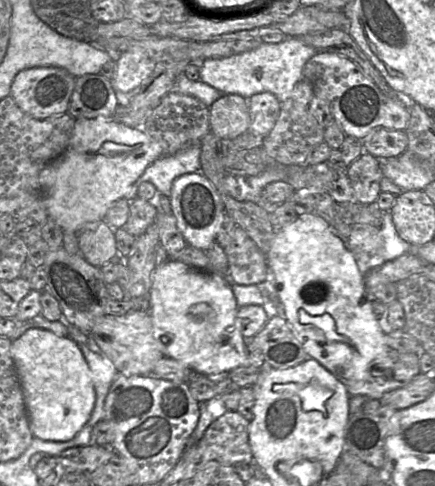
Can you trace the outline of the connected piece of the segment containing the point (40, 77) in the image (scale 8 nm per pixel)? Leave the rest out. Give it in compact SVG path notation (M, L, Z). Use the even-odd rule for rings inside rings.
M35 67L20 71L14 78L10 96L18 107L34 119L46 119L68 112L75 77L57 67Z

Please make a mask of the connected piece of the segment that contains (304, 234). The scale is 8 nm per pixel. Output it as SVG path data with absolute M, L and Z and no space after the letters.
M304 214L300 215L295 221L276 230L266 257L270 276L277 289L278 301L284 308L285 319L292 326L293 331L302 348L308 355L308 358L318 361L339 379L354 380L356 382L367 383L372 380L373 375L381 375L381 372L389 371L389 382L382 386L383 391L378 396L369 396L369 399L379 400L386 392L401 388L407 384L406 382L395 379L394 375L390 372L393 370L393 361L389 356L391 348L386 343L386 327L382 322L379 322L376 319L372 310L372 300L374 299L368 295L365 287L364 274L369 271L370 267L362 267L355 256L347 249L344 241L332 232L331 226L328 225L324 219L313 214Z

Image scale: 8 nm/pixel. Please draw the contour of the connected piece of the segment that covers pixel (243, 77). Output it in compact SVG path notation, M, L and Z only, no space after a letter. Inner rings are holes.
M287 37L280 43L262 43L251 51L203 60L200 62L200 81L224 95L238 94L249 99L257 93L271 92L281 103L289 103L295 85L303 78L304 65L317 52L297 37Z

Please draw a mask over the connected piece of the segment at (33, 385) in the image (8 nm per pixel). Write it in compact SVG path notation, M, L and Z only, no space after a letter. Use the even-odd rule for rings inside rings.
M31 328L12 341L11 356L23 393L33 437L44 441L68 441L88 422L96 395L87 361L71 338Z

